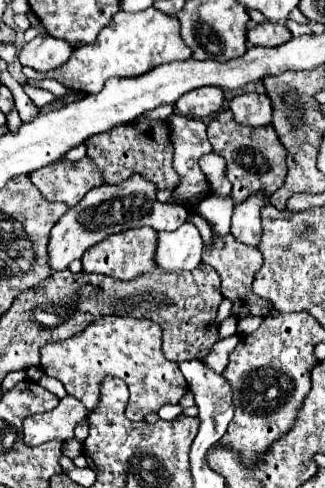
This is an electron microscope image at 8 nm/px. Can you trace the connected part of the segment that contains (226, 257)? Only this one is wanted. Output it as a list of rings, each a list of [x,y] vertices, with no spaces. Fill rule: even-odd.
[[[227,235],[225,239],[215,239],[215,247],[213,249],[203,249],[203,261],[207,265],[211,265],[219,277],[221,277],[221,293],[223,297],[231,299],[235,303],[235,309],[233,313],[239,315],[237,319],[245,317],[245,315],[259,315],[259,317],[265,317],[265,315],[271,315],[271,309],[273,305],[267,303],[265,299],[253,295],[251,291],[251,283],[253,283],[253,277],[255,273],[261,269],[261,253],[257,251],[257,247],[249,247],[245,243],[239,243],[237,239],[233,239],[233,235]]]

